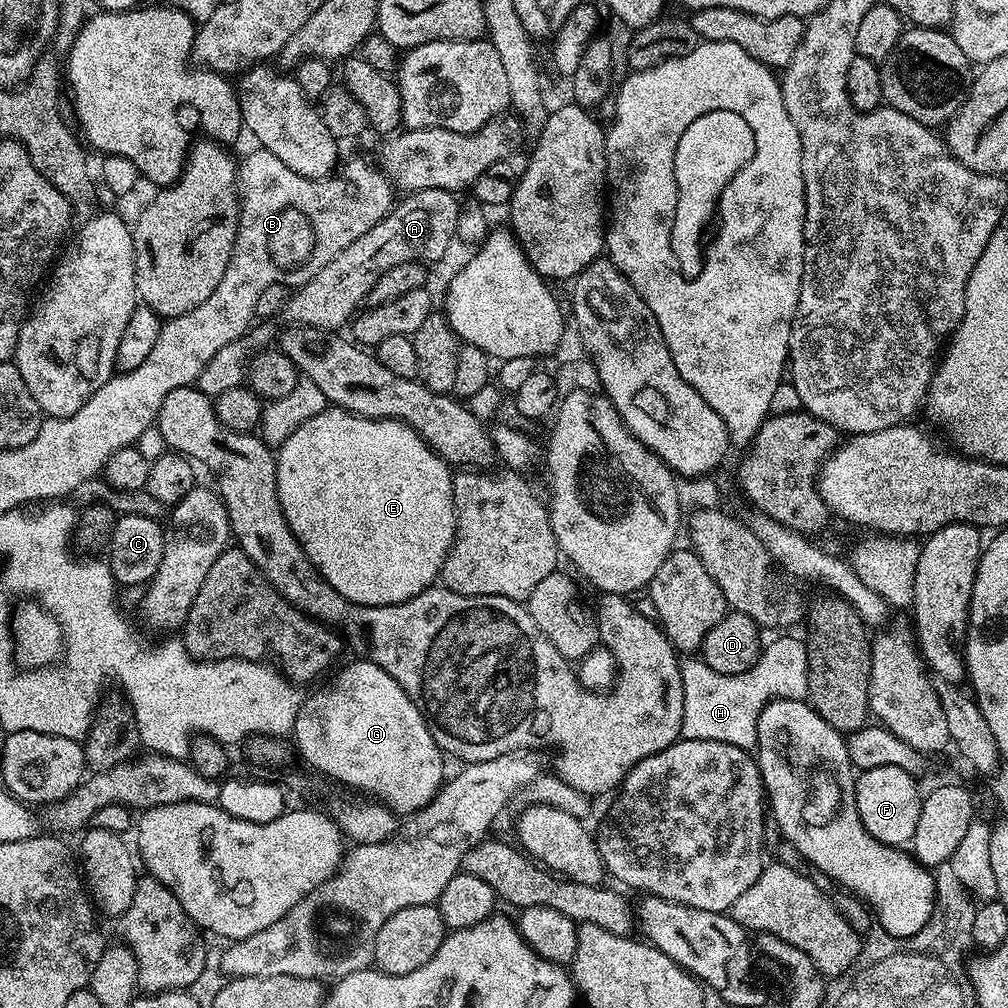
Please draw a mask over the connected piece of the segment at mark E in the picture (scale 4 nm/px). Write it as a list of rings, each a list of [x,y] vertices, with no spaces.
[[[328,406],[278,448],[276,481],[284,517],[314,566],[351,604],[406,602],[437,583],[456,537],[453,469],[401,420],[375,420]]]

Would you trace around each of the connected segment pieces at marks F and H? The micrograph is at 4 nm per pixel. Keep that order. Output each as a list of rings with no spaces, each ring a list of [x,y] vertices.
[[[878,766],[856,776],[858,818],[878,842],[904,846],[914,838],[922,801],[922,791],[916,784],[919,784],[917,777],[906,774],[906,770],[898,770],[898,766]]]
[[[782,636],[769,645],[768,643],[761,649],[759,658],[756,660],[756,664],[744,670],[741,674],[719,674],[718,671],[713,670],[710,666],[707,666],[701,657],[695,655],[687,655],[683,657],[680,661],[680,674],[682,676],[683,684],[683,722],[682,722],[682,732],[681,737],[688,740],[700,740],[700,741],[716,741],[716,742],[726,742],[727,745],[738,746],[740,749],[746,749],[748,751],[753,751],[757,742],[757,726],[758,718],[761,716],[762,710],[765,706],[774,699],[779,700],[804,700],[808,696],[808,648],[807,643],[803,639],[796,639],[792,636]]]

